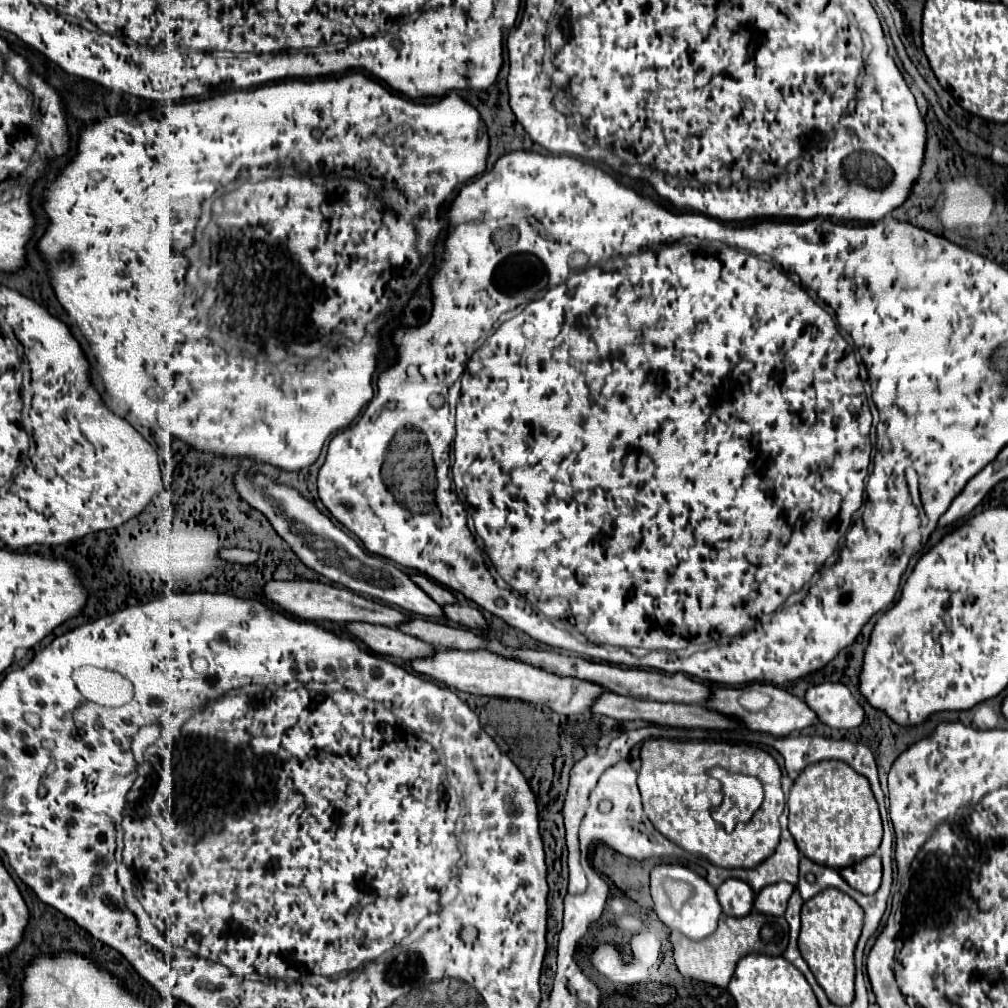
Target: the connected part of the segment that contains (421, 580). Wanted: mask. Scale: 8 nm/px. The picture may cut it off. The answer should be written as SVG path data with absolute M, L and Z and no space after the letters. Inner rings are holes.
M409 573L409 577L411 577L413 583L419 585L435 603L439 603L439 605L455 603L455 597L451 595L451 591L445 589L445 587L441 587L441 585L435 583L435 581L431 581L429 577L425 577L425 575L421 575L421 573Z

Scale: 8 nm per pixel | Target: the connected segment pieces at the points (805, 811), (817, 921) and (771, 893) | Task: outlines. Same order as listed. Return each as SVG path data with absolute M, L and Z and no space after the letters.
M819 761L805 767L789 791L787 809L789 831L799 851L833 869L873 855L883 837L881 817L869 781L841 761Z
M825 889L803 903L799 951L817 983L835 1005L851 1005L855 996L855 945L861 935L861 907L839 889Z
M775 883L775 885L767 885L765 889L761 889L755 897L755 909L759 913L765 915L783 915L785 913L785 905L791 897L791 893L795 891L793 885L789 883Z

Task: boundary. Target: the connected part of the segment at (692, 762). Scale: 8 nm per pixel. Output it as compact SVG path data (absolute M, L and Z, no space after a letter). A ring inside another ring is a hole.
M649 739L641 747L639 791L643 797L643 809L653 827L691 855L705 857L713 865L725 869L749 869L759 865L777 847L781 835L779 817L785 809L785 795L779 779L779 765L761 747L729 743L679 743L669 739ZM711 767L725 767L735 773L757 775L765 787L765 801L761 809L757 809L747 825L737 825L733 833L725 833L725 829L711 817L711 807L721 801L721 785L707 775Z

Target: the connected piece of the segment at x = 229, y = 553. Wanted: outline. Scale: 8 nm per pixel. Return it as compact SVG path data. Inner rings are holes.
M223 549L219 551L219 557L231 563L255 563L259 559L255 551L247 551L247 549Z

